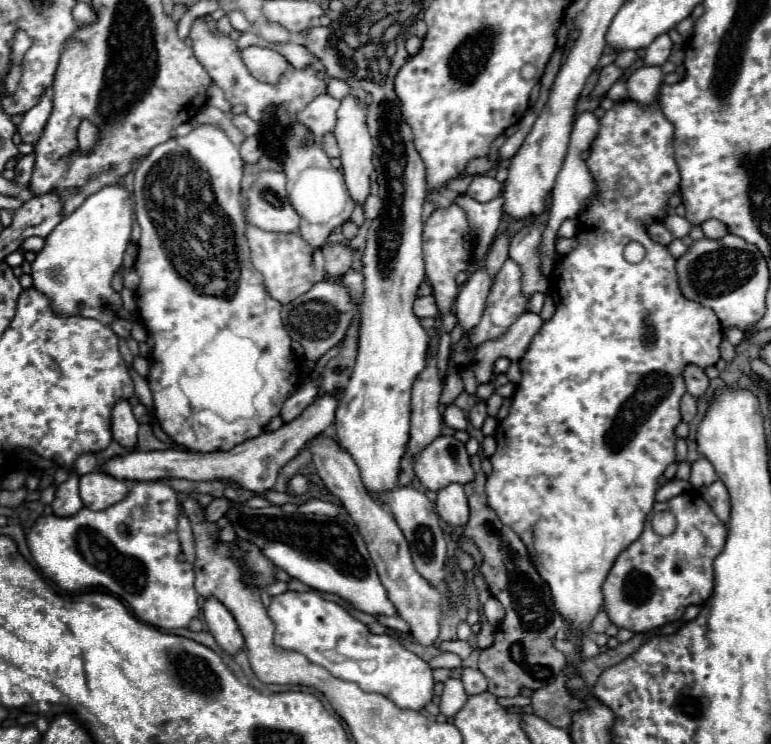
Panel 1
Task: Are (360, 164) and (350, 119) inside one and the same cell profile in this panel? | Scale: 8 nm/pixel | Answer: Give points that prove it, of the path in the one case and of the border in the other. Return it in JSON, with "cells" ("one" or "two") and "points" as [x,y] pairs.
{"cells":"one","points":[[357,146]]}

